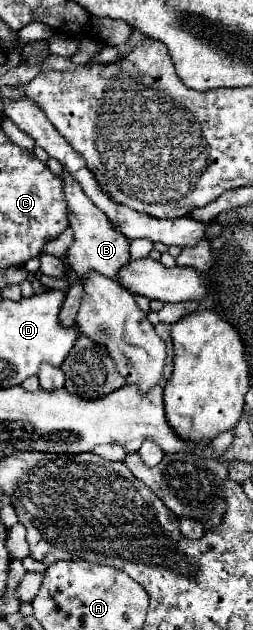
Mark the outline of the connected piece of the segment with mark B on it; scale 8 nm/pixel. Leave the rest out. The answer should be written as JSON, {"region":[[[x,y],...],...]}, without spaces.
{"region":[[[64,173],[64,193],[68,199],[68,213],[70,213],[70,227],[74,229],[74,243],[68,249],[68,263],[70,269],[84,279],[92,271],[116,279],[124,265],[130,263],[130,241],[108,221],[108,217],[84,195],[82,187]]]}

